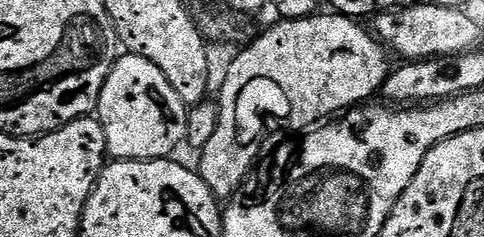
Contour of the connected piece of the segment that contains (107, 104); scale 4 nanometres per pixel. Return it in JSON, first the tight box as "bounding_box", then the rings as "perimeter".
{"bounding_box":[98,54,189,160],"perimeter":[[[124,54],[117,59],[102,86],[98,105],[98,119],[106,134],[108,156],[112,160],[162,160],[173,155],[172,151],[185,143],[188,135],[189,105],[178,98],[174,86],[166,82],[166,74],[141,56]]]}

